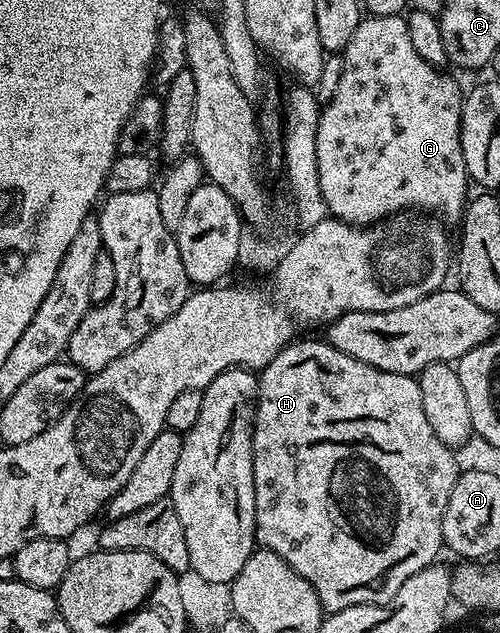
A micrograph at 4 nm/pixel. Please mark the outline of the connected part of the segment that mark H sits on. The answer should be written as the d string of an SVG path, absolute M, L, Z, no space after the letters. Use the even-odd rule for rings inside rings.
M312 339L309 343L300 342L301 341L293 341L289 343L288 346L282 348L274 357L274 361L270 361L270 365L263 367L258 375L260 392L256 398L256 421L252 425L252 468L254 469L256 541L261 548L278 553L278 557L282 557L282 561L286 561L286 565L290 565L290 569L294 569L302 577L306 577L306 581L310 581L310 585L314 585L314 593L318 593L318 601L325 612L341 611L342 609L350 609L354 605L366 605L367 603L385 603L386 601L390 601L390 597L394 597L394 593L398 593L398 589L402 589L402 585L406 585L406 581L410 581L410 577L414 577L414 573L431 567L437 562L436 554L442 551L444 547L442 517L446 513L446 501L450 501L450 489L454 489L458 474L456 459L452 456L455 454L453 448L443 444L442 441L435 436L433 429L430 429L430 424L426 421L425 410L422 409L421 390L419 389L417 380L413 378L413 376L386 373L382 369L374 369L374 365L366 365L362 361L358 361L338 349L334 349L326 341L320 340L319 343L318 340Z

